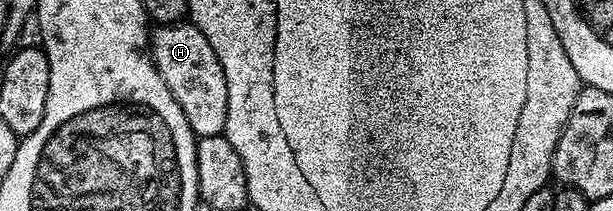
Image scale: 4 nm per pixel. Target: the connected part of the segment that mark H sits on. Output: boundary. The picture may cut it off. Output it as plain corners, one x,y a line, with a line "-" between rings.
184,20
174,26
156,25
149,34
149,49
161,80
173,92
173,100
181,104
181,112
185,112
185,120
189,120
196,139
223,134
225,112
229,112
229,88
225,88
225,72
209,40
190,21

